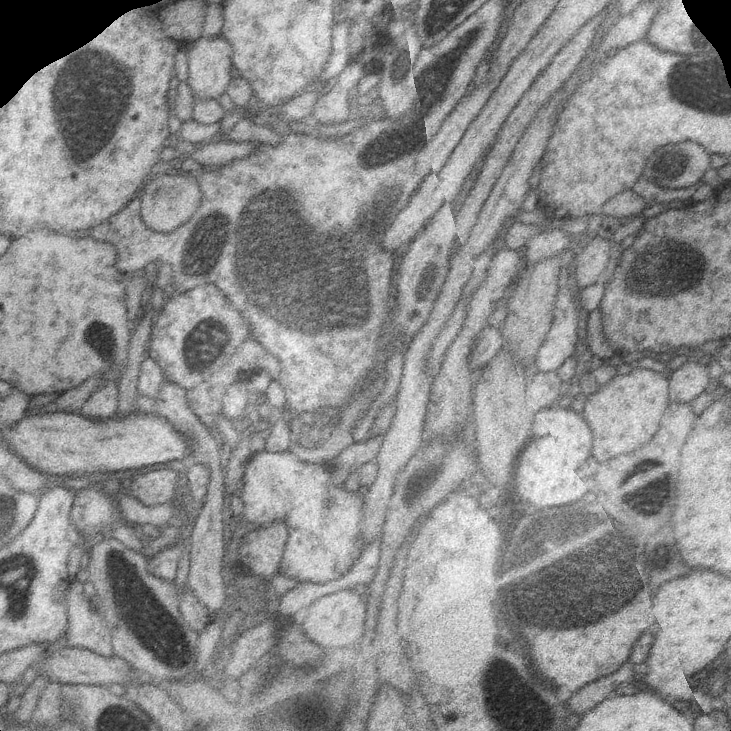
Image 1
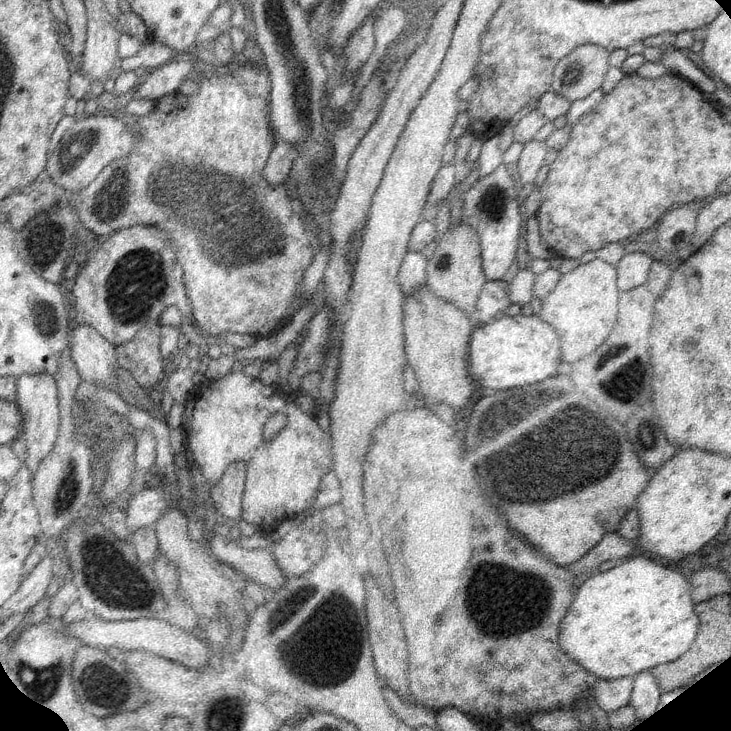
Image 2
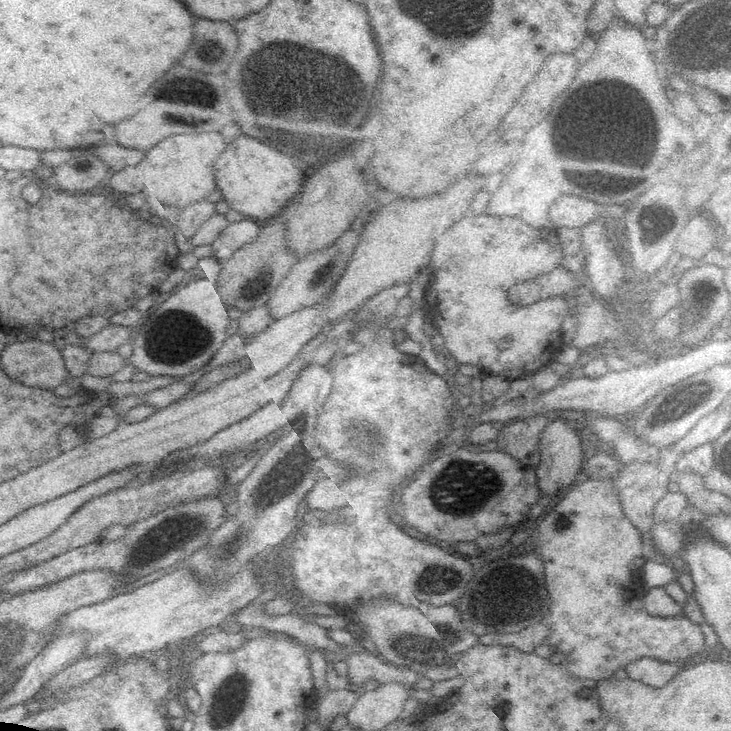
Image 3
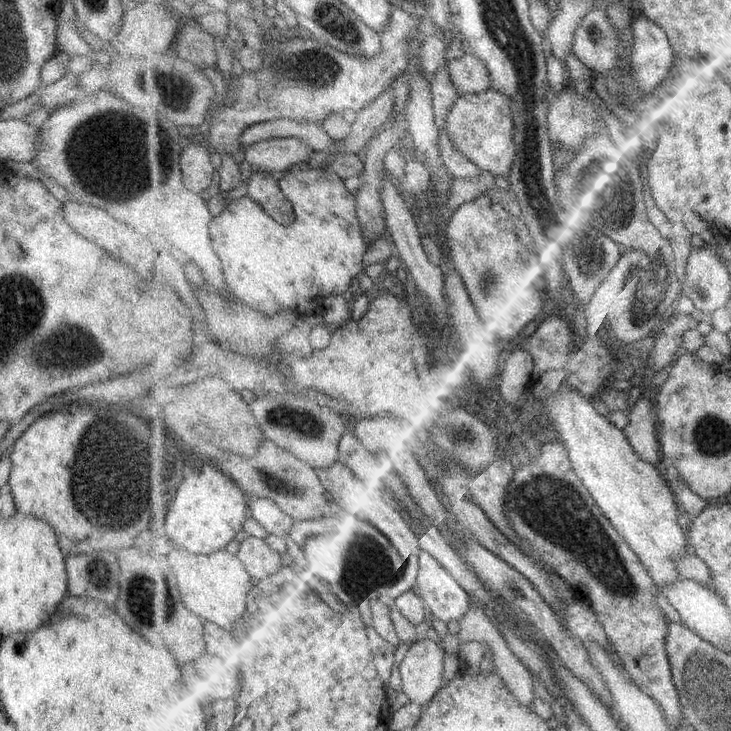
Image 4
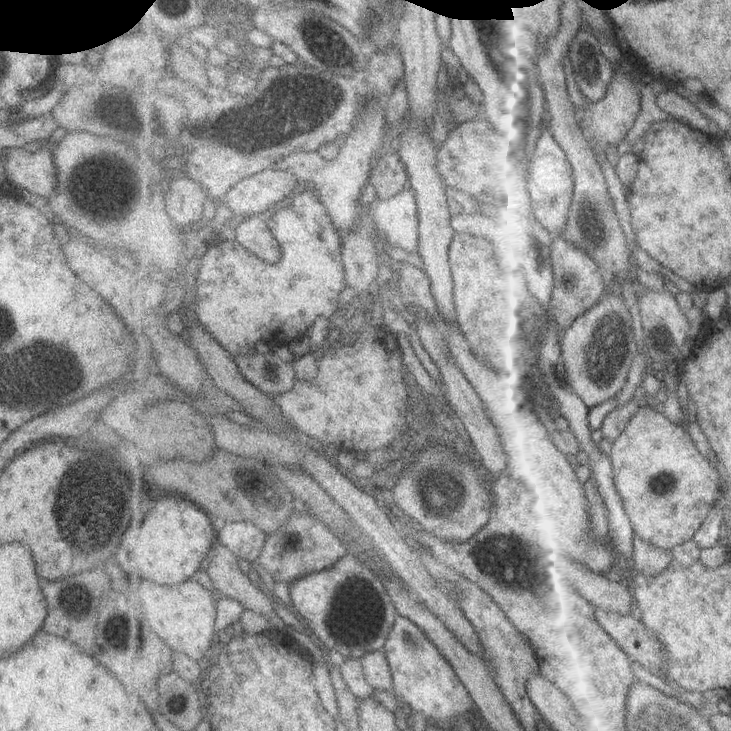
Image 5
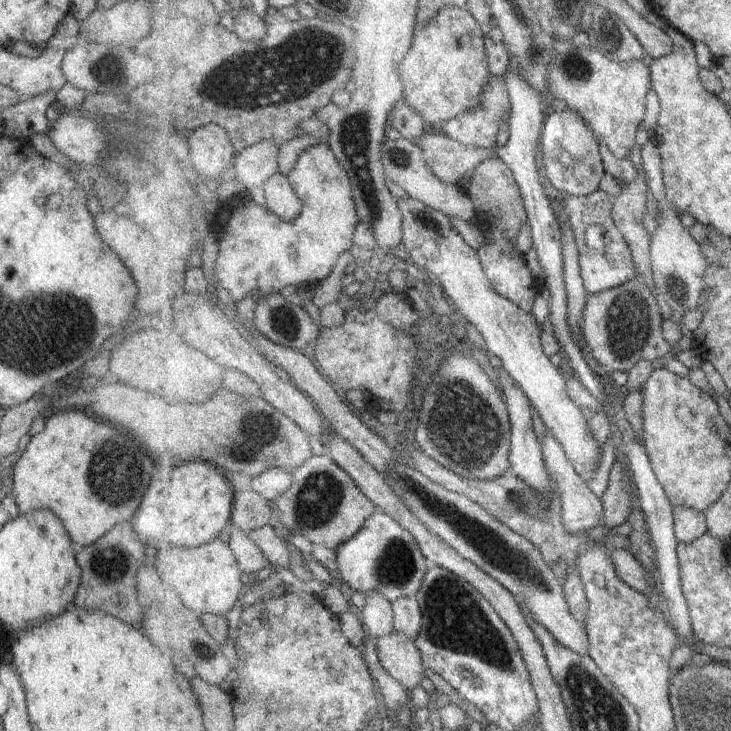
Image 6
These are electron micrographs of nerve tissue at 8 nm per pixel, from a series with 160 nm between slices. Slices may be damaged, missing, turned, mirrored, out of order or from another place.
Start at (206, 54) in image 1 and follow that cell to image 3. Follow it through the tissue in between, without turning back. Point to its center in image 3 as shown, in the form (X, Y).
(372, 713)

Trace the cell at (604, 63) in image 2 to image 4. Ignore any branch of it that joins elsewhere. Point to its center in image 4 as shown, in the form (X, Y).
(422, 672)

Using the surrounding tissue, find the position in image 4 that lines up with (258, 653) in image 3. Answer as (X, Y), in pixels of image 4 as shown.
(684, 424)

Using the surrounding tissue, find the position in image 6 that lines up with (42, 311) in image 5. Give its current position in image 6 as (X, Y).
(66, 272)

